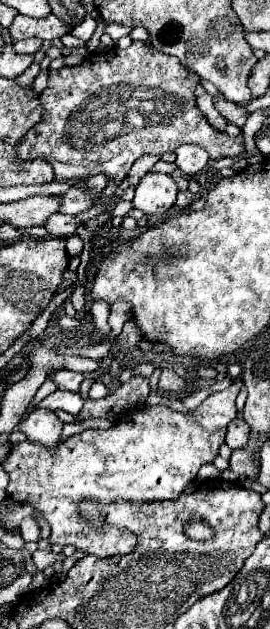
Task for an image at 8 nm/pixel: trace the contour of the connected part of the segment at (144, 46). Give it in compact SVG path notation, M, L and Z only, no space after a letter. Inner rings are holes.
M133 41L127 49L113 47L97 55L89 55L81 65L75 67L49 71L49 83L41 93L44 107L42 119L17 145L17 157L23 161L43 157L53 167L55 179L59 181L77 181L103 173L117 183L123 181L131 165L141 155L163 155L189 141L199 143L199 147L203 147L215 161L223 157L241 157L245 147L243 133L237 137L219 133L199 111L195 97L195 87L199 81L199 75L185 69L175 57L165 55L151 43L143 41Z

